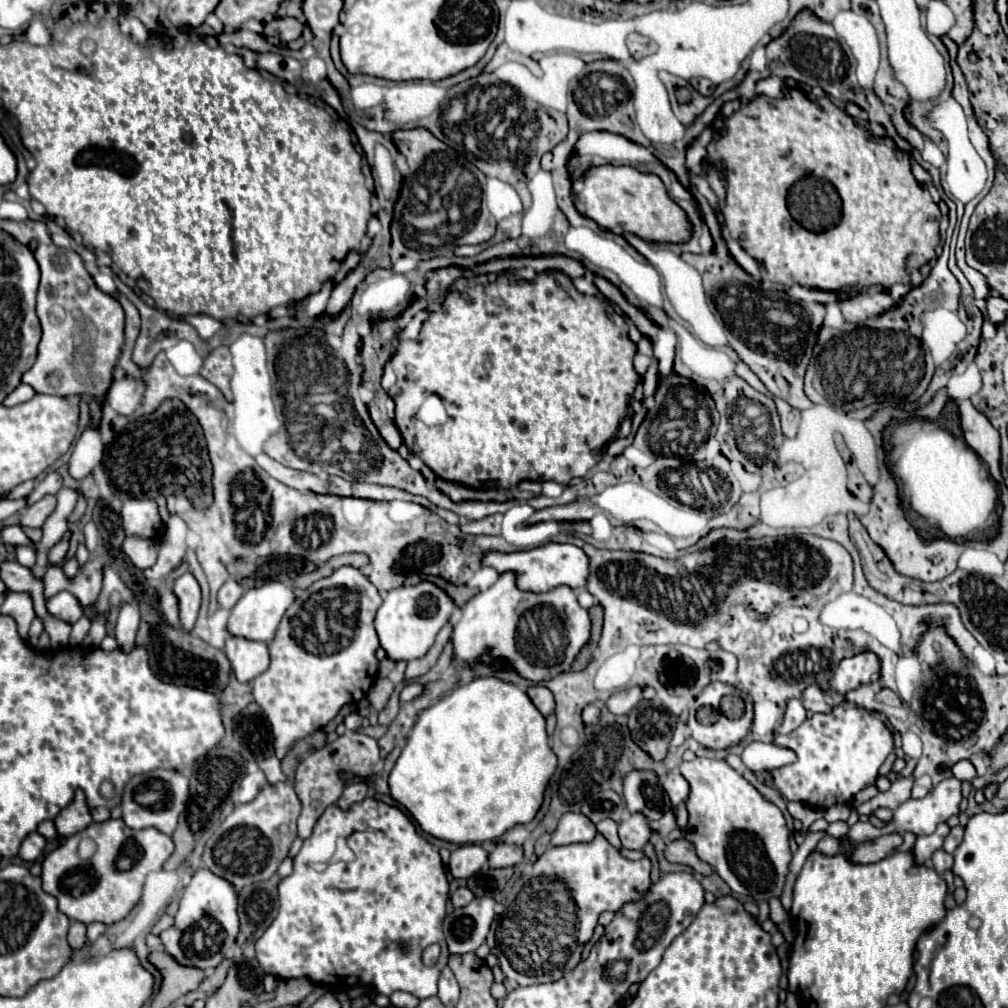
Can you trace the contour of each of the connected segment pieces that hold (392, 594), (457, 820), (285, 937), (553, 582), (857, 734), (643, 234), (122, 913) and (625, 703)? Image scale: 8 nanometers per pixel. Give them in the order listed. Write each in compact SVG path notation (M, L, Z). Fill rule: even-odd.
M422 581L416 587L398 587L388 591L374 619L380 647L392 661L420 659L420 655L426 655L428 647L434 643L438 631L448 621L452 609L454 601L442 589L428 581Z
M484 677L458 685L418 715L388 783L392 799L414 817L422 831L464 845L490 841L518 823L530 823L542 805L544 789L554 769L556 755L548 745L546 721L530 697L512 683Z
M372 797L354 803L348 811L340 809L336 803L328 807L318 819L312 837L304 841L300 853L294 857L294 873L280 881L278 899L280 909L276 919L256 941L256 959L264 973L280 979L306 977L314 983L328 985L328 989L334 993L344 991L354 983L364 983L374 985L382 995L390 995L398 989L408 991L418 999L436 995L438 975L448 963L442 933L448 903L448 881L438 851L434 851L432 845L416 833L414 823L400 809ZM358 831L372 831L372 841L360 849L358 859L352 863L330 865L324 873L312 869L314 863L334 855L338 837L348 839ZM402 941L408 943L408 949L400 949ZM434 943L440 945L440 959L434 967L426 967L422 963L422 951Z
M544 543L540 547L534 547L530 551L512 551L512 553L502 553L502 551L486 551L482 555L482 567L494 567L500 575L512 571L516 575L516 585L522 591L550 591L560 585L568 587L580 587L586 583L588 577L588 557L584 555L582 549L576 545L568 543Z
M836 705L830 713L814 713L796 731L774 735L772 743L792 749L796 761L768 771L772 775L770 787L774 787L784 801L808 803L822 811L838 803L848 803L858 791L874 785L880 765L894 749L890 729L870 711L856 705Z
M602 165L590 169L584 177L584 189L580 199L586 205L586 213L600 229L624 229L652 243L686 243L692 237L692 223L682 207L678 207L666 193L658 175L640 173L634 167Z
M110 817L104 823L96 823L96 821L90 823L86 829L74 833L62 845L58 845L54 851L50 851L42 861L40 879L42 879L44 891L48 891L50 895L54 895L58 899L60 911L64 915L68 915L70 921L80 921L84 925L100 921L104 925L112 925L116 921L122 921L134 909L134 905L142 897L142 887L144 887L146 875L152 873L152 871L160 871L164 861L172 855L172 851L174 851L174 843L172 843L170 835L164 835L162 831L156 831L154 827L134 831L134 829L126 827L122 819L112 819ZM84 837L90 837L96 843L96 853L88 861L78 855L78 843Z
M630 687L630 689L626 689L626 691L614 693L612 697L608 697L606 707L608 707L614 715L626 715L626 713L630 713L630 711L636 707L636 703L642 699L640 693L642 693L640 687Z

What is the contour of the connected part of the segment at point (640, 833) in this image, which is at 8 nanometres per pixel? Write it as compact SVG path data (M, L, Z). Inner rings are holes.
M632 813L618 827L618 835L624 849L642 849L648 843L650 833L652 829L648 825L648 819L642 813Z

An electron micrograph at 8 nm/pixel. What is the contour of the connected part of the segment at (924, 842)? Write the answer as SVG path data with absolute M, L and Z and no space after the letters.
M940 823L932 835L922 835L922 837L918 837L918 839L916 839L916 845L914 845L914 849L912 849L912 853L914 853L914 863L924 865L924 863L932 857L932 853L942 847L942 841L944 841L944 837L948 835L948 831L950 831L950 827L948 827L946 823Z

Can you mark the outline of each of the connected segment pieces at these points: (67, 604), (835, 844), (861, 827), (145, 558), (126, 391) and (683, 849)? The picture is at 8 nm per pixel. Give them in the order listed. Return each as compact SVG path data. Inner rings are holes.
M62 591L58 593L56 597L52 597L52 599L46 603L46 607L48 607L48 611L50 611L52 615L56 615L58 619L68 621L70 625L76 623L76 621L84 615L80 603L69 591Z
M824 837L824 839L816 845L816 851L824 853L824 855L834 855L838 849L840 849L840 839L834 839L834 837Z
M858 821L854 827L850 827L850 839L852 841L868 841L868 839L876 839L876 837L880 837L884 831L882 829L876 829L870 821L868 823L862 823L862 821Z
M126 537L124 554L129 563L139 569L148 569L156 563L158 555L158 541L156 539L136 539Z
M124 377L122 381L118 381L110 387L106 401L116 413L132 415L136 411L136 407L140 405L142 395L144 395L144 385L140 381Z
M676 839L676 841L670 841L664 849L664 857L670 861L670 863L682 863L682 865L688 865L692 867L696 873L702 873L702 875L710 875L712 873L712 867L704 861L698 859L698 855L694 853L694 847L690 841L686 839Z

